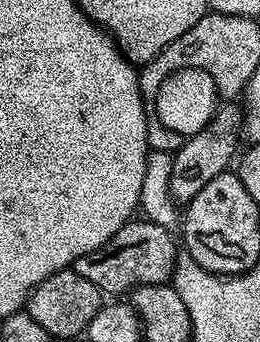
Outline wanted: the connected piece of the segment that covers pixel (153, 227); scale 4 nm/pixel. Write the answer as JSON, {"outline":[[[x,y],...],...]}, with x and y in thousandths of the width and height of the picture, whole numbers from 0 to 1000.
{"outline":[[[512,637],[423,696],[377,731],[346,743],[315,743],[277,769],[273,787],[342,825],[362,825],[388,857],[477,854],[504,857],[512,842],[542,842],[565,830],[642,830],[658,822],[662,792],[677,787],[685,746],[685,702],[662,693],[665,681],[619,655],[565,637]]]}

